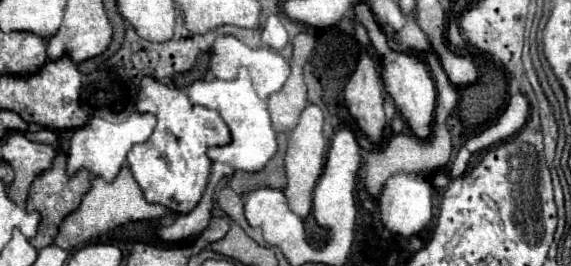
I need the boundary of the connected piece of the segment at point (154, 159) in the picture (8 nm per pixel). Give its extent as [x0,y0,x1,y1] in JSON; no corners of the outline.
[128,77,230,213]

